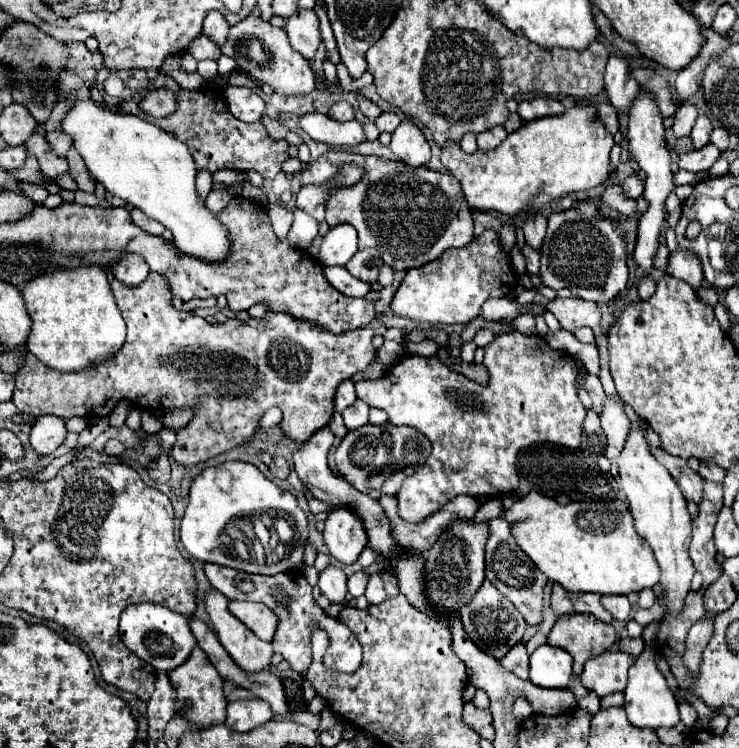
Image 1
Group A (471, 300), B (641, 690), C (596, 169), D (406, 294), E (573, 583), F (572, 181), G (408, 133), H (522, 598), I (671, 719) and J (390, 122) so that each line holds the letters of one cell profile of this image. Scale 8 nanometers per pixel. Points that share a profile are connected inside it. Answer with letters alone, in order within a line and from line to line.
A D
B I
C F
E
G
H
J

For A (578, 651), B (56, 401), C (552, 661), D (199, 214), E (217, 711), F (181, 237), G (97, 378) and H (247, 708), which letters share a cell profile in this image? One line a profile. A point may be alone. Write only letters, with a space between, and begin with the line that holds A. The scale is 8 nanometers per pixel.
A
B G
C
D F
E
H

